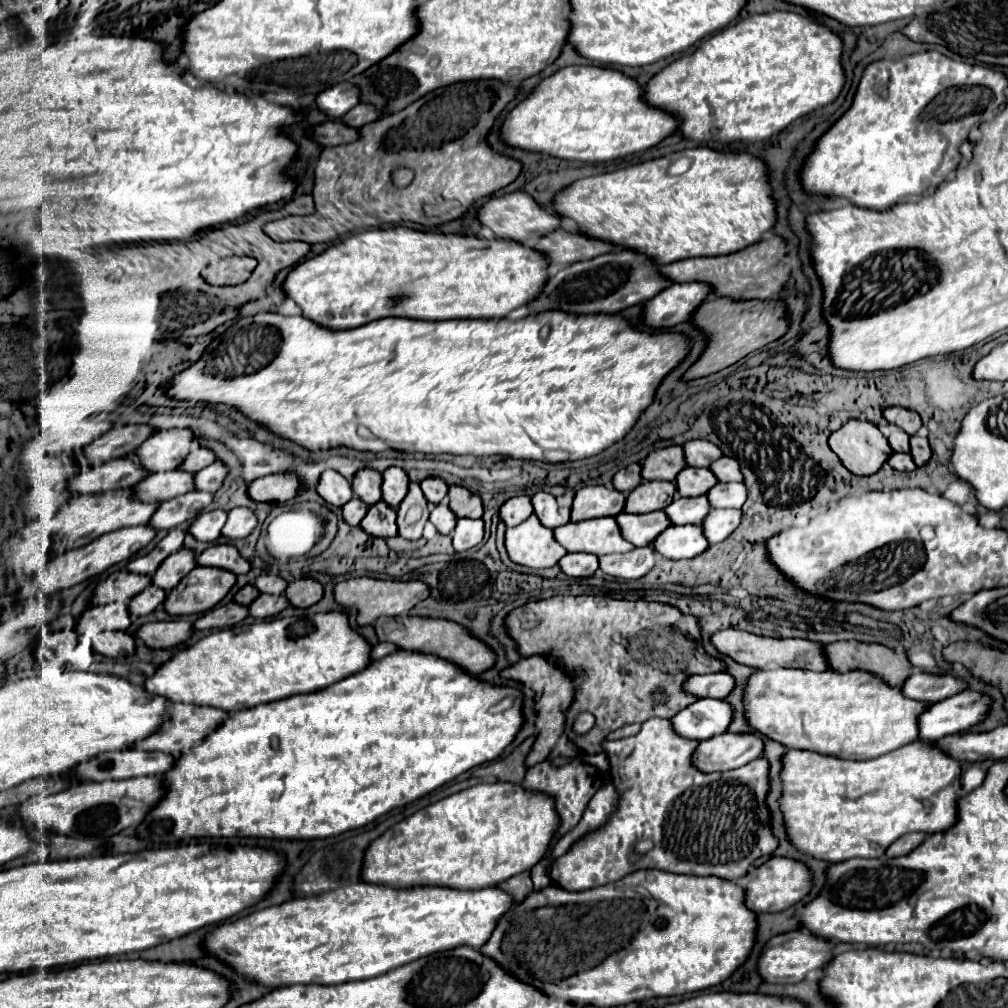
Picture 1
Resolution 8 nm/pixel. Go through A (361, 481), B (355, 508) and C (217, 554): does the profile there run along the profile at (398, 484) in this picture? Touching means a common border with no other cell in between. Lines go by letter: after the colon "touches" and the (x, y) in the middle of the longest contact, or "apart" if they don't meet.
A: touches (380, 487)
B: apart
C: apart

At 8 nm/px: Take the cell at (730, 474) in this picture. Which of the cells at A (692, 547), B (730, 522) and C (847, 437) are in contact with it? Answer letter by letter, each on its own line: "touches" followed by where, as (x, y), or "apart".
A: apart
B: apart
C: apart

